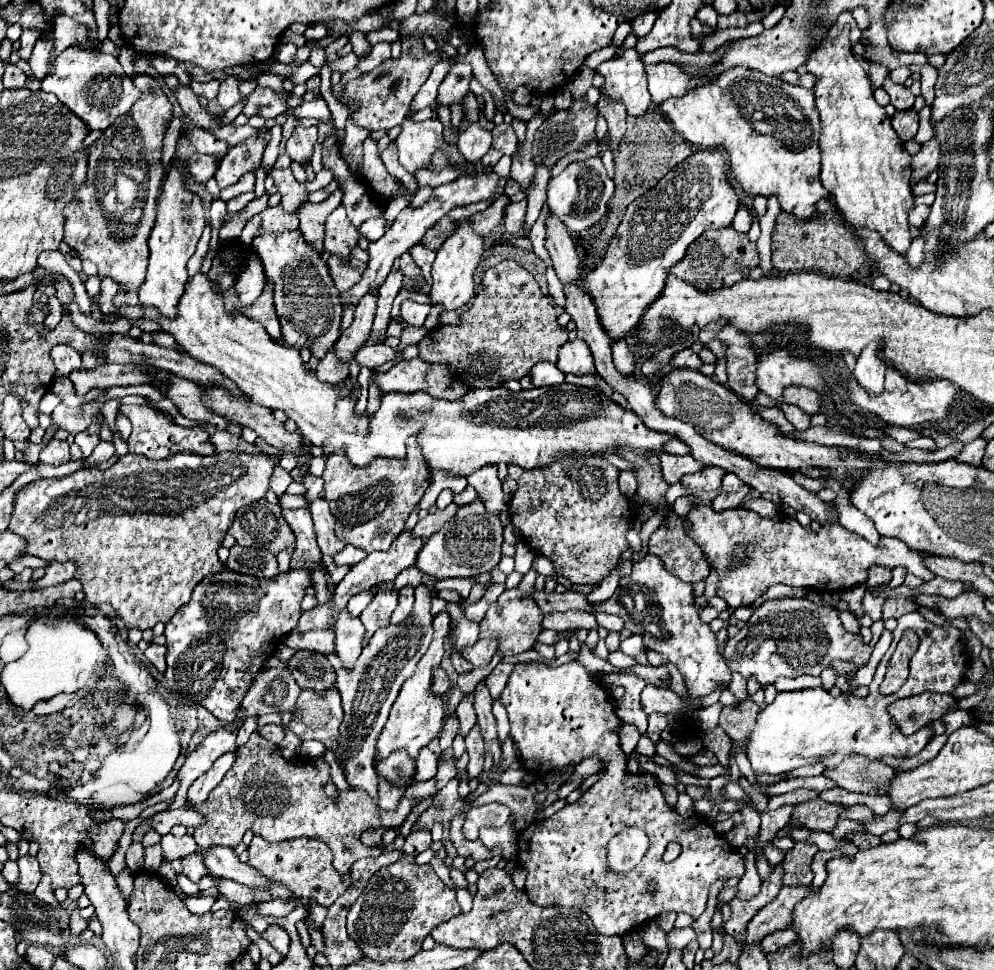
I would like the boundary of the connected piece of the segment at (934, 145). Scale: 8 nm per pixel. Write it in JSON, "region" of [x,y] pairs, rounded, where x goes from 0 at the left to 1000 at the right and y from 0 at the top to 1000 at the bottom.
{"region":[[[936,144],[932,148],[928,148],[926,157],[918,159],[918,188],[924,188],[924,186],[930,186],[938,175],[944,173],[946,169],[946,163],[948,163],[948,157],[946,157],[946,148],[944,144]]]}

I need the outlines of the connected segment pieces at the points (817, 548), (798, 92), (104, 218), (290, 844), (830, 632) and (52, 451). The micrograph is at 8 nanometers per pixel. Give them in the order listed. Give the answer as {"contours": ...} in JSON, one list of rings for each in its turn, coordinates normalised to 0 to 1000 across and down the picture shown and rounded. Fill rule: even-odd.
{"contours":[[[[708,520],[698,522],[690,534],[696,538],[696,557],[700,555],[708,573],[724,594],[722,614],[738,627],[757,623],[779,602],[809,604],[833,612],[853,608],[871,598],[873,584],[877,581],[893,586],[909,584],[928,598],[938,598],[942,594],[932,586],[930,571],[915,567],[907,557],[887,553],[887,559],[877,563],[873,557],[845,540],[825,544],[825,548],[819,551],[815,544],[805,542],[803,536],[793,534],[791,530],[783,530],[773,536],[748,524],[718,528]]],[[[734,70],[722,78],[722,82],[704,87],[696,91],[686,101],[674,101],[664,107],[666,118],[676,126],[678,134],[688,140],[698,151],[706,155],[724,153],[734,161],[734,173],[742,186],[742,190],[757,202],[783,202],[787,216],[801,221],[803,225],[819,223],[819,212],[825,204],[833,204],[835,198],[827,194],[825,181],[825,153],[823,140],[827,138],[827,130],[823,124],[823,113],[819,111],[819,97],[807,89],[791,87],[783,78],[771,78],[767,74],[759,74],[755,70]]],[[[141,76],[133,80],[135,89],[141,93],[141,101],[133,107],[131,115],[119,122],[105,140],[99,142],[89,155],[89,184],[85,194],[76,198],[80,210],[66,212],[66,233],[64,249],[99,274],[99,285],[111,285],[119,291],[121,299],[115,307],[117,318],[139,311],[139,297],[147,285],[149,274],[149,243],[155,233],[157,202],[165,184],[165,173],[161,169],[163,144],[173,122],[173,107],[153,78]],[[123,175],[131,186],[137,188],[137,206],[105,206],[111,194],[117,194],[117,177]]],[[[258,862],[249,872],[249,882],[249,891],[264,899],[268,905],[276,907],[278,911],[288,911],[296,924],[316,926],[324,934],[332,934],[340,924],[344,924],[344,920],[348,920],[348,915],[352,915],[352,903],[342,901],[334,893],[334,878],[322,866],[296,864],[284,868],[268,868]]],[[[783,616],[765,623],[748,647],[742,649],[738,658],[732,660],[728,670],[734,691],[744,693],[748,699],[761,697],[767,705],[779,705],[781,699],[801,699],[805,695],[825,697],[827,691],[837,680],[851,680],[863,689],[871,687],[877,674],[877,666],[867,660],[865,654],[855,654],[849,649],[841,627],[823,625],[813,616]],[[759,668],[767,670],[755,670]]],[[[52,452],[40,466],[40,476],[42,478],[50,478],[50,480],[60,480],[70,476],[70,464],[68,464],[68,456],[60,456],[56,452]]]]}

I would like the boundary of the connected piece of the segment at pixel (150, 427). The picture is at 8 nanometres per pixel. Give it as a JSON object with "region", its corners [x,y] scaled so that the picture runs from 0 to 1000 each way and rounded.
{"region":[[[121,419],[119,427],[127,429],[133,435],[133,447],[131,447],[131,466],[133,468],[143,468],[151,474],[163,474],[171,468],[181,466],[193,466],[204,470],[215,470],[215,458],[211,456],[211,447],[205,445],[203,441],[183,441],[169,433],[167,425],[155,421],[155,419]]]}

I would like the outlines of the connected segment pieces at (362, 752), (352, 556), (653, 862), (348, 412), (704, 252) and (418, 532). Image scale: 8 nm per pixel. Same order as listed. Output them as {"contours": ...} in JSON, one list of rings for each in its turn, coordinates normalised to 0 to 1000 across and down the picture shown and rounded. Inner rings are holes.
{"contours":[[[[421,604],[419,606],[419,621],[416,629],[412,631],[410,639],[406,639],[400,645],[388,645],[382,647],[374,658],[372,664],[366,666],[360,685],[348,693],[344,689],[344,682],[340,680],[338,674],[332,674],[330,680],[336,687],[340,699],[338,699],[338,709],[344,718],[344,730],[346,730],[346,744],[342,748],[342,777],[348,788],[348,804],[352,810],[368,814],[376,828],[380,828],[380,798],[376,796],[376,777],[378,777],[378,763],[390,742],[390,734],[406,705],[406,701],[416,695],[416,689],[421,680],[427,676],[435,662],[435,633],[433,633],[433,616],[435,608],[431,604]]],[[[348,563],[344,569],[338,569],[334,575],[336,575],[336,579],[338,579],[340,584],[344,584],[344,581],[356,584],[360,577],[364,577],[364,573],[368,575],[368,569],[364,569],[362,565],[358,565],[358,563]]],[[[581,680],[565,687],[549,687],[547,682],[519,685],[503,720],[511,734],[515,761],[523,773],[523,781],[531,798],[549,800],[555,794],[579,790],[588,781],[596,779],[604,781],[606,786],[606,792],[600,796],[602,806],[596,808],[592,816],[584,821],[581,827],[569,829],[555,843],[535,847],[521,862],[521,887],[525,889],[525,895],[531,899],[529,922],[537,932],[586,936],[596,946],[602,961],[606,961],[608,965],[628,965],[634,959],[638,959],[638,955],[644,955],[650,948],[664,944],[666,940],[690,940],[702,946],[710,936],[714,913],[722,905],[748,903],[748,885],[740,874],[736,874],[728,866],[728,862],[724,862],[718,856],[716,849],[712,849],[710,845],[702,847],[702,843],[688,843],[676,831],[672,831],[664,814],[664,806],[658,798],[634,798],[630,794],[632,779],[624,771],[622,753],[626,748],[626,742],[620,736],[618,720],[610,709],[598,703],[596,695],[592,695],[592,691]],[[630,852],[644,852],[654,864],[654,876],[640,895],[628,901],[620,901],[610,891],[610,870],[620,858],[624,858]],[[676,866],[684,868],[686,880],[682,882],[682,889],[668,891],[666,880],[672,868]],[[654,911],[660,913],[658,920],[652,918]]],[[[199,280],[197,285],[193,285],[193,287],[187,291],[187,301],[185,301],[185,303],[181,305],[181,309],[179,309],[179,326],[177,326],[175,330],[165,328],[163,322],[159,322],[159,318],[147,318],[147,315],[143,315],[143,318],[145,318],[145,330],[153,330],[153,332],[157,332],[165,342],[171,342],[171,344],[177,348],[177,353],[181,355],[181,359],[183,359],[185,363],[189,363],[191,367],[195,367],[197,371],[201,371],[201,373],[205,373],[205,375],[211,375],[211,377],[219,379],[227,390],[231,390],[233,394],[237,394],[239,400],[241,400],[247,408],[252,408],[256,414],[260,414],[260,416],[264,416],[264,419],[270,419],[270,421],[282,421],[282,423],[286,423],[288,429],[290,429],[292,433],[298,435],[302,447],[304,447],[308,454],[312,454],[316,460],[322,460],[322,462],[326,464],[328,470],[334,468],[334,466],[338,466],[338,464],[344,464],[344,466],[348,468],[348,472],[350,472],[356,480],[368,480],[370,476],[374,476],[374,474],[378,474],[378,472],[398,472],[398,474],[408,472],[408,454],[410,454],[412,449],[419,449],[423,462],[427,464],[427,472],[429,472],[429,478],[431,478],[431,482],[433,482],[435,489],[439,489],[439,487],[449,487],[449,489],[453,489],[453,491],[465,491],[465,493],[471,493],[475,487],[479,487],[481,482],[485,482],[485,480],[489,480],[489,478],[509,478],[509,480],[519,478],[519,480],[525,480],[525,482],[545,482],[545,480],[551,480],[551,478],[555,478],[555,476],[559,476],[559,474],[567,474],[567,472],[579,472],[579,474],[584,474],[584,472],[604,470],[604,468],[610,468],[610,466],[618,466],[618,468],[620,468],[620,466],[624,466],[624,464],[638,464],[638,466],[648,466],[648,468],[668,466],[668,458],[674,456],[674,454],[680,454],[680,449],[676,449],[676,447],[654,443],[654,441],[646,435],[644,429],[640,429],[636,423],[626,421],[622,414],[618,414],[616,410],[612,410],[606,402],[602,402],[602,400],[588,400],[588,398],[579,398],[579,396],[571,396],[571,394],[567,394],[567,396],[563,396],[563,398],[553,398],[553,400],[533,400],[533,402],[519,402],[519,404],[509,402],[509,400],[473,402],[473,404],[471,404],[469,408],[465,408],[463,412],[455,412],[455,414],[453,414],[453,412],[439,412],[439,410],[435,410],[435,408],[431,408],[431,406],[427,406],[427,404],[419,404],[419,406],[386,404],[386,406],[382,408],[382,421],[380,421],[374,429],[370,429],[368,425],[366,425],[366,427],[356,427],[356,421],[358,421],[358,414],[360,414],[360,412],[356,410],[358,396],[356,396],[352,390],[344,392],[342,396],[322,394],[322,392],[318,390],[318,384],[316,384],[316,381],[310,381],[308,373],[306,373],[304,367],[302,367],[302,361],[298,361],[298,359],[288,359],[286,355],[276,353],[276,351],[272,348],[272,344],[264,338],[264,334],[249,330],[245,324],[235,324],[235,326],[231,326],[231,322],[225,320],[223,303],[221,303],[219,299],[215,299],[215,291],[213,291],[207,282]],[[344,402],[348,402],[348,408],[342,408]]],[[[736,233],[724,237],[710,237],[698,252],[692,256],[690,264],[674,276],[684,289],[698,293],[702,299],[720,299],[726,297],[726,289],[734,280],[746,280],[751,276],[761,276],[765,272],[761,249],[753,247],[753,241],[740,239]]],[[[451,520],[447,526],[439,526],[437,530],[431,530],[429,534],[421,536],[419,544],[416,544],[416,553],[421,555],[433,555],[435,551],[439,551],[457,530],[461,528],[461,520]]]]}

